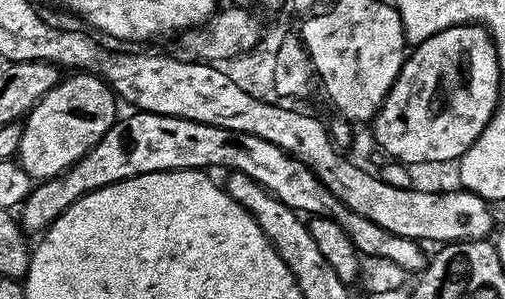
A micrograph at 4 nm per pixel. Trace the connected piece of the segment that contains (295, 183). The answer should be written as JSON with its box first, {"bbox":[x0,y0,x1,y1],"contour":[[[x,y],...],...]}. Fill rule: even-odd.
{"bbox":[21,112,428,272],"contour":[[[131,112],[128,118],[120,117],[111,125],[109,132],[105,132],[97,140],[97,144],[87,155],[77,159],[56,178],[40,181],[32,189],[21,207],[21,226],[27,232],[46,231],[58,214],[73,205],[82,194],[100,190],[103,186],[126,178],[166,170],[206,171],[211,168],[207,166],[224,166],[227,172],[249,176],[300,215],[339,222],[353,240],[360,255],[391,260],[406,272],[422,272],[427,267],[428,251],[423,251],[426,249],[414,238],[397,236],[341,204],[341,200],[337,200],[337,196],[333,196],[333,192],[329,192],[329,188],[321,184],[321,180],[308,166],[301,164],[301,160],[297,160],[292,154],[277,148],[277,144],[269,144],[269,140],[261,140],[261,136],[249,136],[249,132],[213,128],[213,124],[197,124],[193,120],[164,114]]]}

